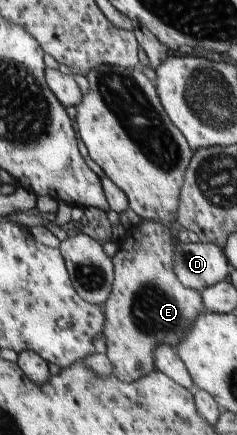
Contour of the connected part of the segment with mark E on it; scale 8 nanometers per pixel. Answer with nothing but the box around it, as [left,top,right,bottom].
[103,221,208,383]

